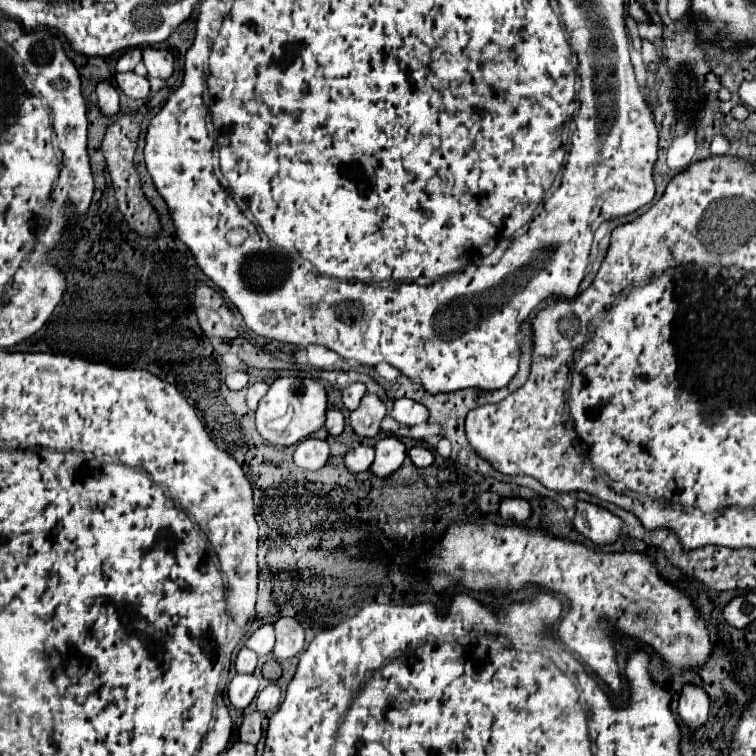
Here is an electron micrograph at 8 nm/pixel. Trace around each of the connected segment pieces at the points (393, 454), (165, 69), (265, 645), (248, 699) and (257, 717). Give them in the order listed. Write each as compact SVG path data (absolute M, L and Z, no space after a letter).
M384 437L376 443L376 459L372 463L372 473L380 477L392 475L406 457L406 445L398 437Z
M144 47L142 55L144 55L144 65L146 65L150 77L168 79L174 73L174 57L170 55L170 51Z
M262 625L258 627L246 641L246 647L252 649L256 655L268 655L274 649L274 627Z
M236 675L228 685L228 701L234 709L246 709L258 693L258 679L254 675Z
M258 711L248 713L240 725L240 741L256 745L262 737L262 715Z

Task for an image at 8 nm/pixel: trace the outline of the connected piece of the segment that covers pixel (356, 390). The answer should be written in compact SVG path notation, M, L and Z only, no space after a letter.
M352 383L342 391L342 401L346 409L354 411L360 405L360 399L366 395L366 385L364 383Z

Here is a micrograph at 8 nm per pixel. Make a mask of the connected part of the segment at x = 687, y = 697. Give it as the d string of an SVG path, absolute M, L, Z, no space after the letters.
M686 683L680 693L678 713L684 719L684 723L690 727L692 733L706 723L708 709L710 709L710 697L704 691L704 687L694 685L694 683Z

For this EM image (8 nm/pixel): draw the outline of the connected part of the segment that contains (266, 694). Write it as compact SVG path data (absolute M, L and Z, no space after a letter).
M270 683L268 687L264 687L264 689L258 693L258 697L256 697L256 709L258 709L260 713L270 713L270 711L274 711L278 705L280 705L280 689L278 689L274 683Z

